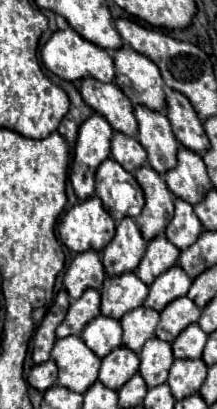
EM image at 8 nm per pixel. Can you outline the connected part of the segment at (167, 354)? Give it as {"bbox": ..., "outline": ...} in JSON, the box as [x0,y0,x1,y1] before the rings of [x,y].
{"bbox":[140,337,174,387],"outline":[[[156,337],[148,339],[140,353],[140,375],[148,387],[156,387],[166,383],[166,375],[170,371],[170,363],[174,363],[172,345],[160,341]]]}

